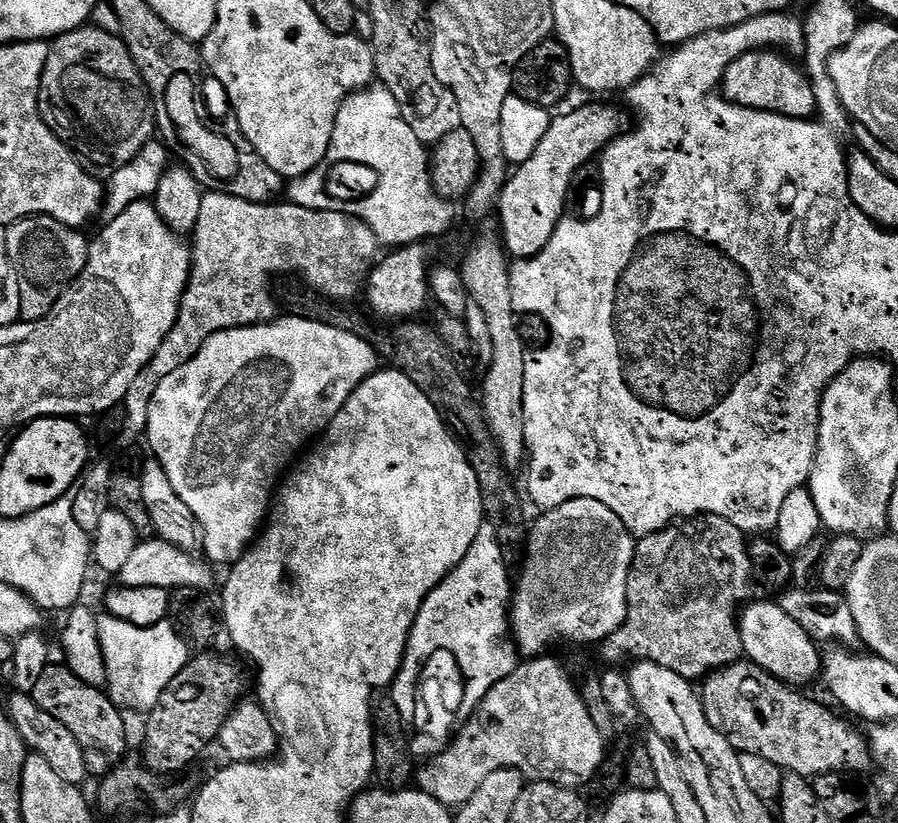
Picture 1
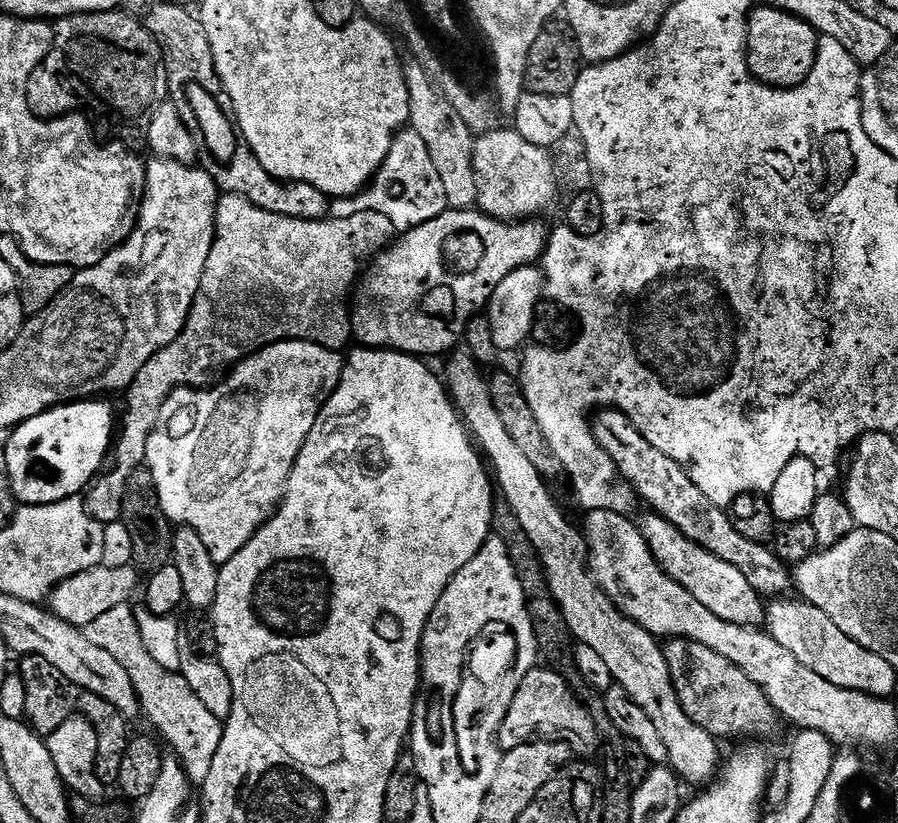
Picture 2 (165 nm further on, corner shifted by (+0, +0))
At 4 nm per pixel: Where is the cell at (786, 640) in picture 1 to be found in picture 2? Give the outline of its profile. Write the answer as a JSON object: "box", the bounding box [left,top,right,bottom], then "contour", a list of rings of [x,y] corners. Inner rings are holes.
{"box":[638,514,765,628],"contour":[[[648,514],[644,521],[639,521],[638,527],[644,533],[656,565],[674,582],[690,590],[690,594],[694,594],[706,610],[718,614],[722,622],[734,622],[734,626],[760,628],[765,623],[765,597],[758,595],[754,586],[750,586],[750,582],[746,582],[746,578],[742,578],[742,573],[735,566],[730,566],[730,562],[722,562],[718,554],[710,554],[710,550],[690,542],[690,538],[683,536],[661,516]]]}

